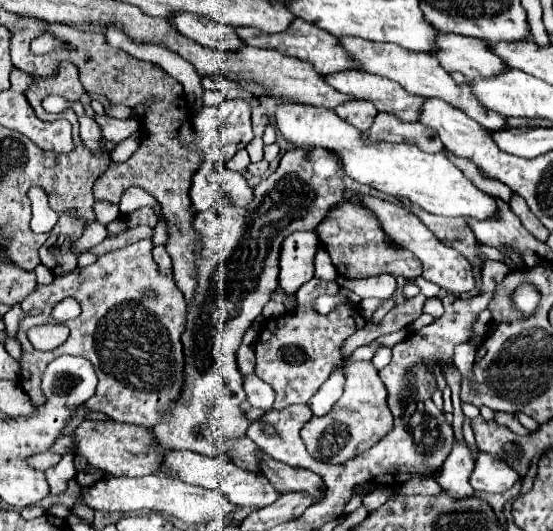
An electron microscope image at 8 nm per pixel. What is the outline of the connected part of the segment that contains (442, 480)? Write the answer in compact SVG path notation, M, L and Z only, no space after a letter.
M456 441L442 471L438 471L438 475L434 475L434 479L452 499L456 499L456 501L468 499L468 497L476 495L476 491L470 485L472 469L474 469L474 461L470 457L468 445Z

